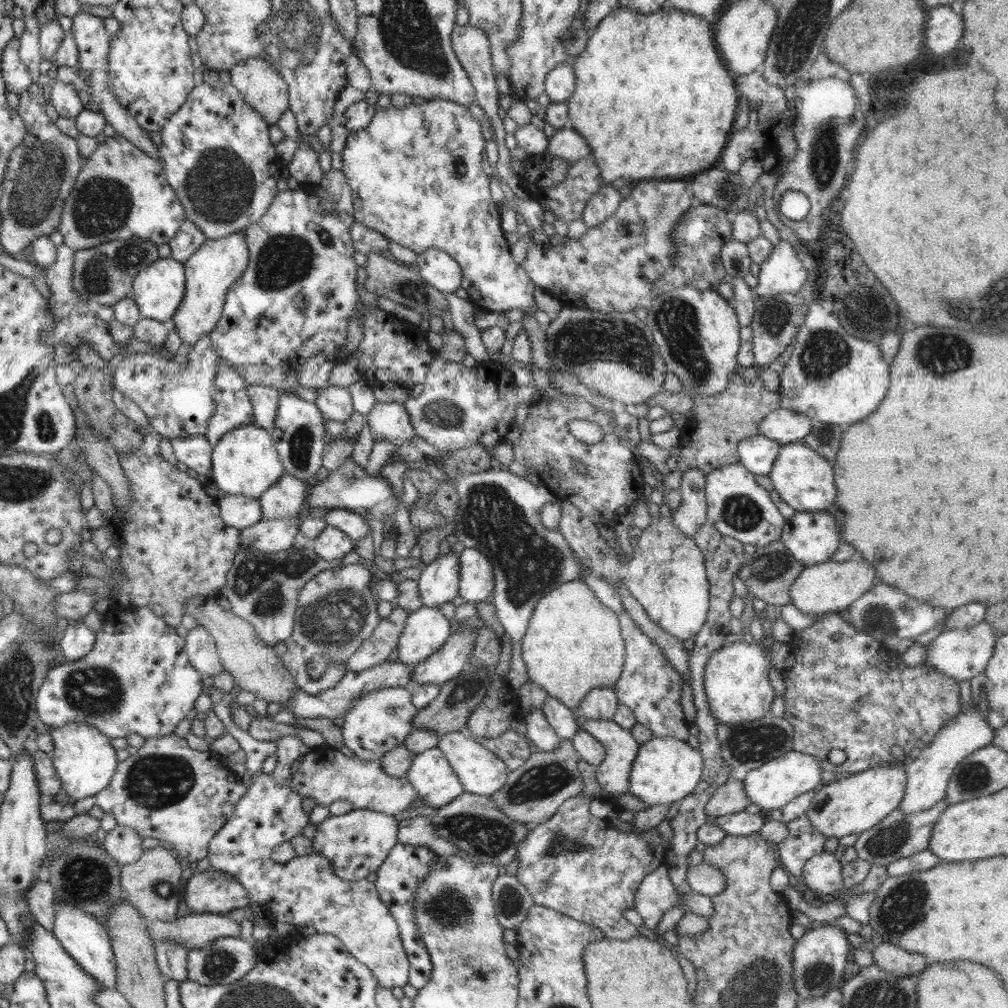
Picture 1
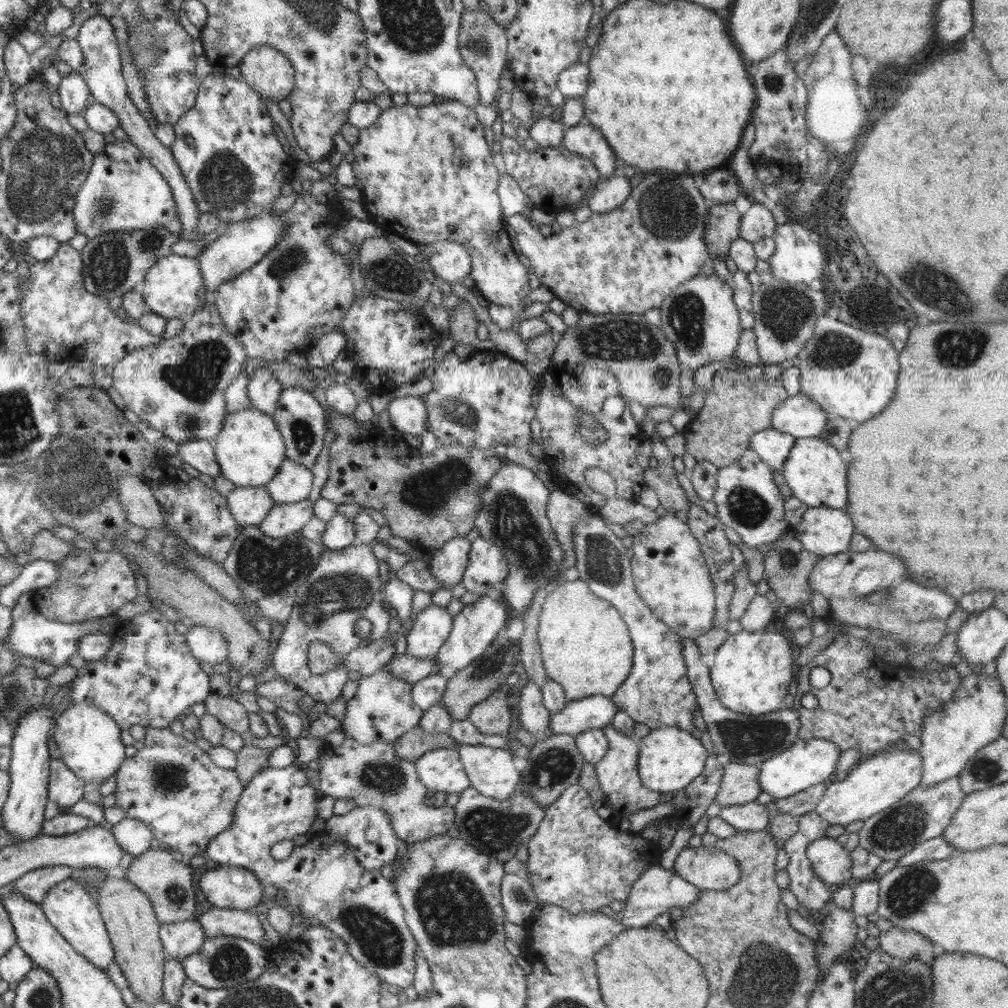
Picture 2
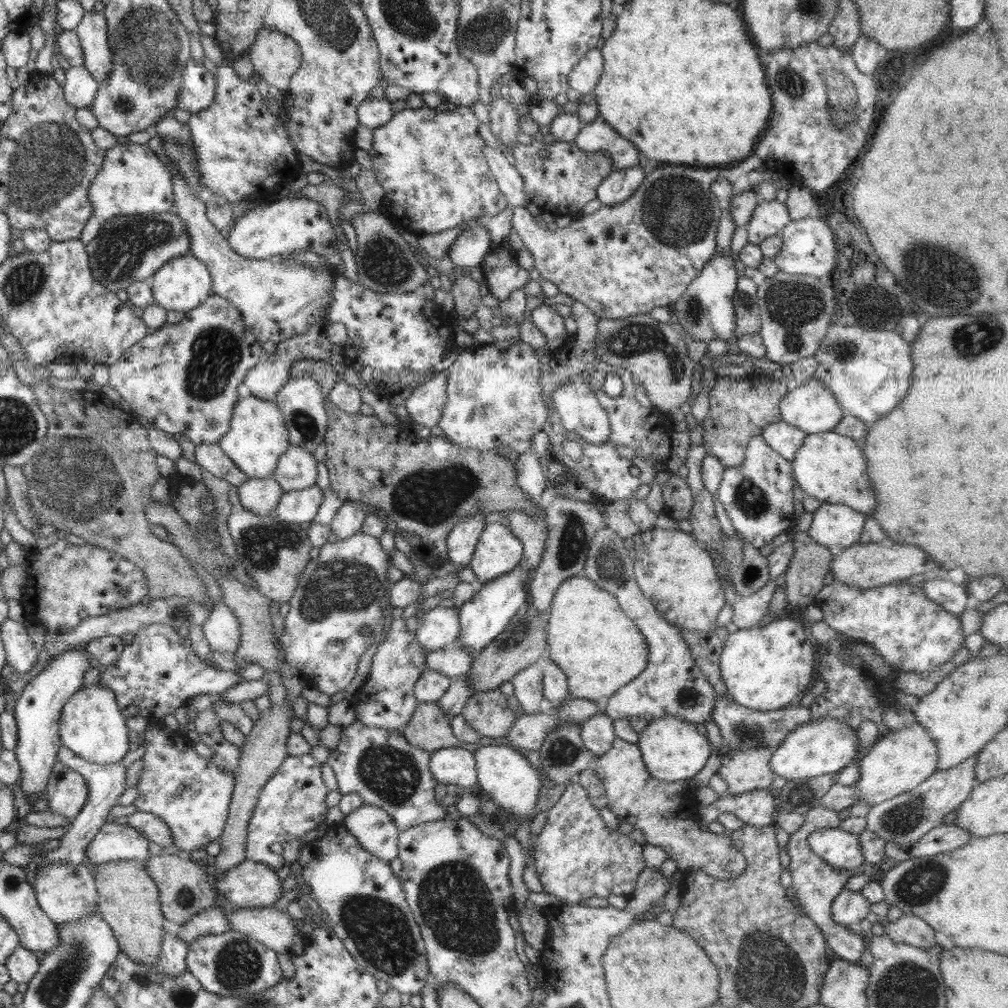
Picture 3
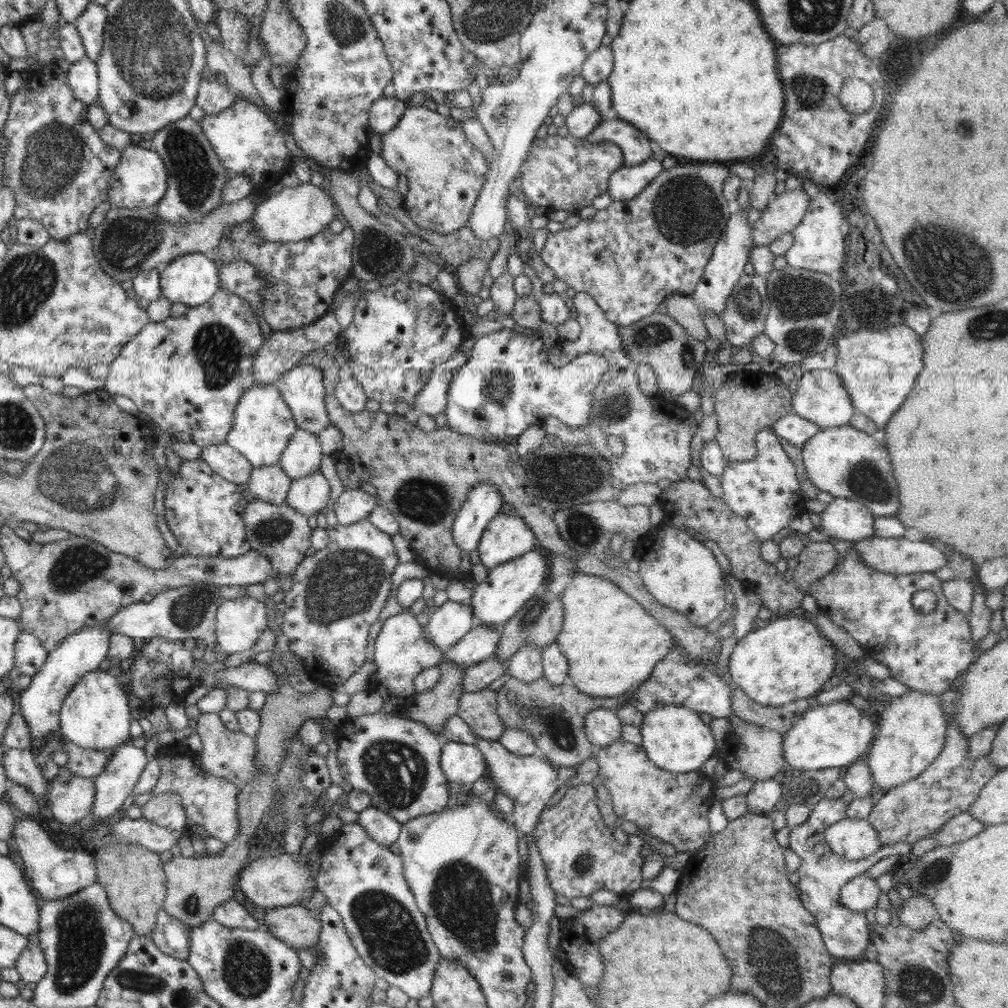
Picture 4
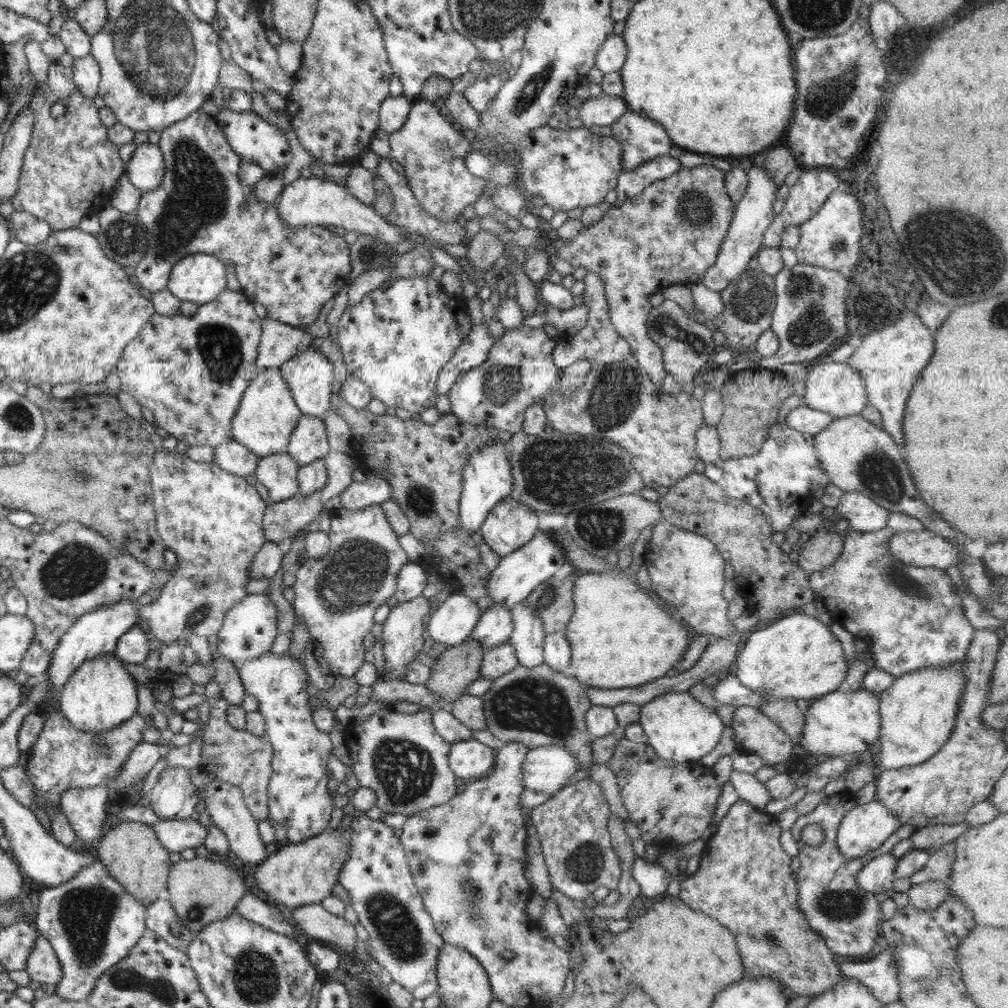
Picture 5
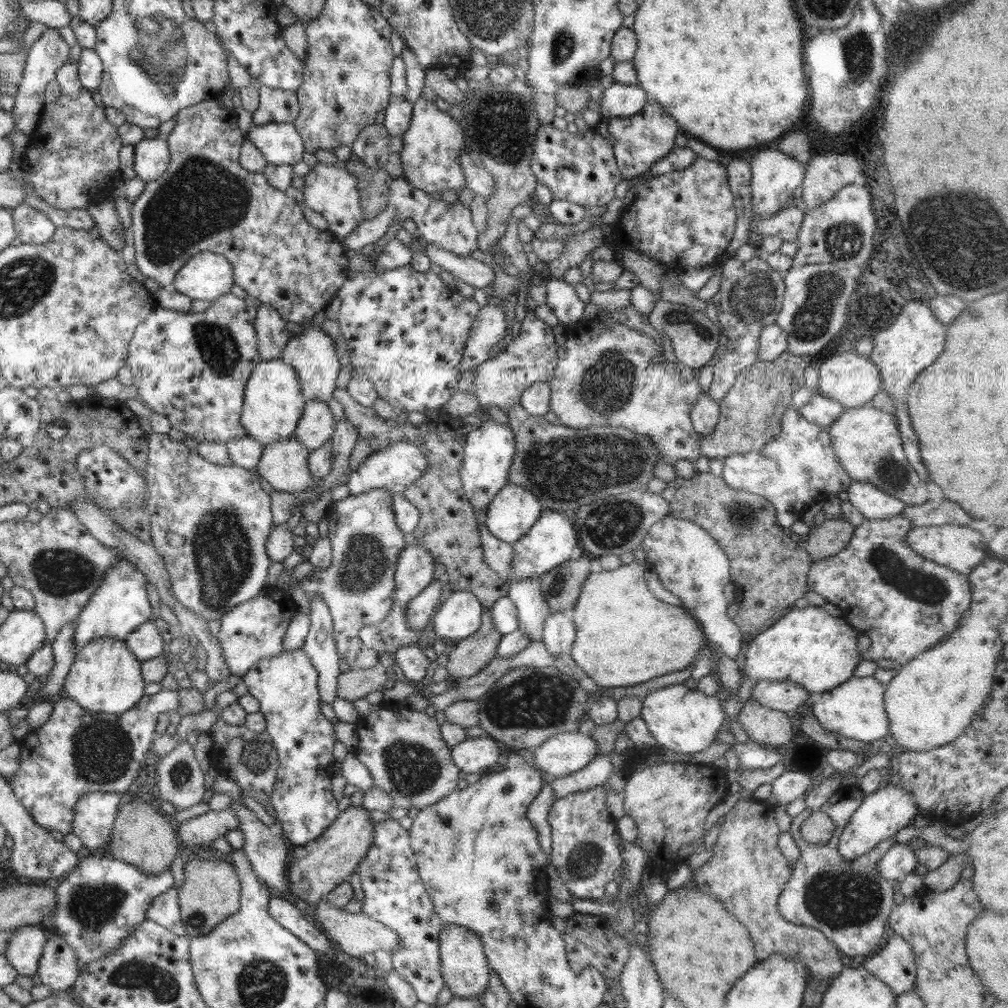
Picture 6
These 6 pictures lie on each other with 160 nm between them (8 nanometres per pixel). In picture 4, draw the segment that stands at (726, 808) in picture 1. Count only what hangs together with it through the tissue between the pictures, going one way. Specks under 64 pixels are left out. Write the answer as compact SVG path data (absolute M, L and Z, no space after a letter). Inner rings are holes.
M735 715L731 717L731 724L732 731L727 734L724 745L717 750L728 770L741 770L745 778L754 778L756 781L768 780L778 774L786 763L782 748L783 735Z

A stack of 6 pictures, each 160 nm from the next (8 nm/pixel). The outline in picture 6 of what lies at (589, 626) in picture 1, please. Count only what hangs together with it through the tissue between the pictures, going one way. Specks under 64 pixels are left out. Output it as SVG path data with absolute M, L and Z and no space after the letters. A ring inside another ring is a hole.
M639 552L630 564L614 570L590 572L570 613L576 627L570 655L585 675L603 688L636 686L664 674L692 667L707 643L698 618L682 606L664 603L650 593L644 580L645 563L644 552Z

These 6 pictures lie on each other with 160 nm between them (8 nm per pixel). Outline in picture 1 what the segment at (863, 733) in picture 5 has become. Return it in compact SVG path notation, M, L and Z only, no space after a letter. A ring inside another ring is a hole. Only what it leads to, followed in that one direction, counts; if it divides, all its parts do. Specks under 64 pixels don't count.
M791 750L777 759L772 759L760 767L748 771L745 776L745 791L750 802L757 804L762 813L782 808L797 796L816 788L822 781L823 768L817 763L817 757L804 752Z

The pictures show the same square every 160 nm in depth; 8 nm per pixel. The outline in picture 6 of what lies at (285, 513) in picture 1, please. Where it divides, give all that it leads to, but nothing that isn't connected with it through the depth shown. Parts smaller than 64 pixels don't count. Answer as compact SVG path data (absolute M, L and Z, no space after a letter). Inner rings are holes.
M306 401L294 438L308 451L324 447L332 439L337 422L324 401Z

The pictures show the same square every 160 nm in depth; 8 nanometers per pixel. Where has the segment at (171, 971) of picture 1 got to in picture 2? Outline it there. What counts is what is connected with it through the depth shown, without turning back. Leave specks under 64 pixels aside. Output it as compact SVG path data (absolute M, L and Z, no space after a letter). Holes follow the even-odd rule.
M197 919L182 920L178 923L162 923L160 941L165 958L182 960L202 947L206 933Z

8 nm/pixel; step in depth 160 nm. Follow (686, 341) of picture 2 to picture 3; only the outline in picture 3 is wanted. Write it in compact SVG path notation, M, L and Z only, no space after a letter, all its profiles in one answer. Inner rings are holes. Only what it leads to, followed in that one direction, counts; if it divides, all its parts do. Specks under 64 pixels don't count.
M731 250L728 251L728 255L716 252L700 274L690 282L681 298L670 305L671 310L675 312L676 322L691 338L706 343L715 338L733 343L737 338L733 296L740 276L736 272L734 258L730 254Z

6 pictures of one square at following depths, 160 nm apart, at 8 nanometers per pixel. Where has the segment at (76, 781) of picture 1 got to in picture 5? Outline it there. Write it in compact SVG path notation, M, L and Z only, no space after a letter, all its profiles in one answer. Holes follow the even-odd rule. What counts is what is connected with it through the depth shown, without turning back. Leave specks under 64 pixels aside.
M114 652L97 656L80 665L62 687L57 700L59 710L76 730L92 732L116 728L130 719L138 706L134 678L124 669L124 662Z

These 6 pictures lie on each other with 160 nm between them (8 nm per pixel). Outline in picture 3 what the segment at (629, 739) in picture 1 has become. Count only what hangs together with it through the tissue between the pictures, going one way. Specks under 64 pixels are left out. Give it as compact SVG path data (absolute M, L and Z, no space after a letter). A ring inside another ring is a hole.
M617 738L608 752L596 756L593 760L595 774L600 777L607 794L606 806L619 818L620 821L631 824L632 827L642 830L648 844L659 846L665 850L669 860L677 863L680 874L684 871L703 872L720 881L738 877L746 871L744 855L736 848L728 833L712 833L702 830L697 823L695 812L700 807L696 799L696 789L688 787L687 780L664 782L654 778L644 764L640 747L637 743L629 743Z

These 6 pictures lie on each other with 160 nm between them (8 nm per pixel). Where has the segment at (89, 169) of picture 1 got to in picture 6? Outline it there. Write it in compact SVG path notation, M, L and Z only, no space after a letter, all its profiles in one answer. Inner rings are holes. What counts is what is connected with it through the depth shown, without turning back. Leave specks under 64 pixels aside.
M165 137L144 138L134 145L134 150L134 170L144 183L157 180L166 172L170 153Z

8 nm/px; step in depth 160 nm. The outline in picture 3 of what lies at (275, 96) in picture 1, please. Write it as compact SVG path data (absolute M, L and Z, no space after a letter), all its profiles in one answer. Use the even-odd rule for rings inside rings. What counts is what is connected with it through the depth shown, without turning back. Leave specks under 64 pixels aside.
M273 28L259 30L250 48L249 56L255 70L255 77L260 77L264 82L267 82L273 92L286 92L292 75L300 68L302 62L302 52L298 44Z

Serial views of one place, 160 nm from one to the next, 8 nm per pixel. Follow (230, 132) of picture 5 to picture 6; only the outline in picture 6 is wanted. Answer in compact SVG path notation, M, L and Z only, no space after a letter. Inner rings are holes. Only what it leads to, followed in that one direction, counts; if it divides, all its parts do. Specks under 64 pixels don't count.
M293 123L252 125L245 137L265 156L269 164L295 165L302 161L304 143Z

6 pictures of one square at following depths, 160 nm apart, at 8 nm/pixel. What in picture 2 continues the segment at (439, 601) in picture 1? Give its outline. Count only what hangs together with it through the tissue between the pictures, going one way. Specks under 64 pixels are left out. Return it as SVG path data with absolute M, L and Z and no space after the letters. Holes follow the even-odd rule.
M454 537L431 555L430 572L442 588L451 589L463 580L470 549L471 542L466 537Z

